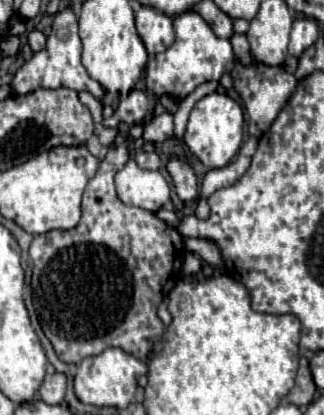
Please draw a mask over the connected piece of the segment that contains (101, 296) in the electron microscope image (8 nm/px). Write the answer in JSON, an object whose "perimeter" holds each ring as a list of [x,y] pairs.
{"perimeter":[[[122,143],[116,149],[110,149],[108,155],[104,157],[104,161],[100,163],[100,169],[98,169],[96,177],[86,185],[86,191],[84,191],[84,197],[82,197],[82,219],[80,219],[80,223],[74,229],[70,229],[70,231],[48,231],[44,235],[38,235],[32,241],[32,245],[30,245],[30,259],[34,263],[32,289],[36,293],[34,295],[34,309],[36,309],[36,315],[38,315],[38,321],[42,325],[44,335],[50,339],[50,343],[54,345],[56,355],[64,363],[80,363],[82,359],[92,357],[92,355],[98,355],[98,353],[102,353],[108,347],[120,347],[122,351],[128,351],[128,353],[136,355],[136,359],[146,359],[146,355],[152,349],[152,345],[156,341],[160,341],[160,337],[164,333],[164,325],[158,319],[156,309],[158,309],[160,301],[164,299],[164,295],[168,295],[168,291],[174,287],[174,283],[180,277],[180,269],[182,269],[182,261],[184,261],[184,239],[182,239],[182,235],[174,227],[170,227],[168,223],[156,219],[156,215],[152,211],[124,205],[116,197],[116,191],[114,191],[114,175],[126,165],[126,161],[128,161],[128,143]]]}

